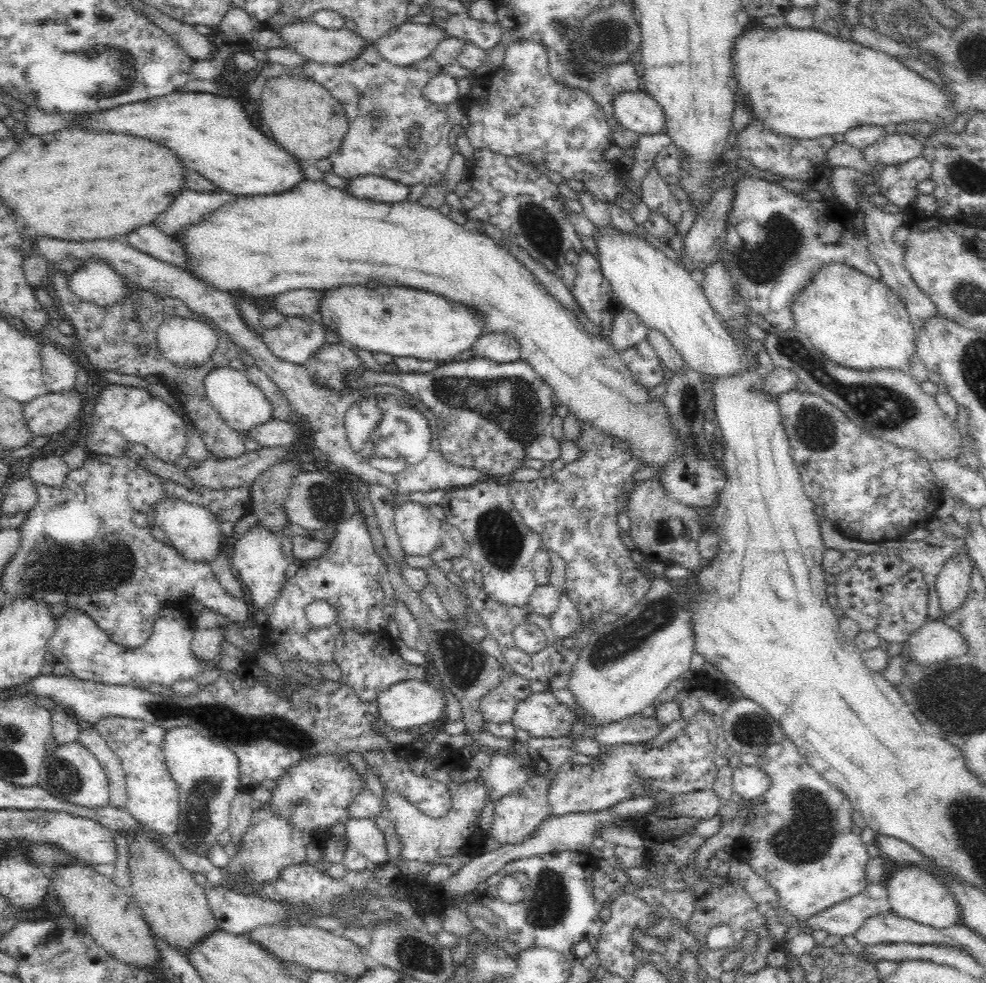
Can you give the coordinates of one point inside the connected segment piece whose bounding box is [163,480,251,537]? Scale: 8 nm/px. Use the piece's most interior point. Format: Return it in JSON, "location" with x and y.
{"location":[228,505]}

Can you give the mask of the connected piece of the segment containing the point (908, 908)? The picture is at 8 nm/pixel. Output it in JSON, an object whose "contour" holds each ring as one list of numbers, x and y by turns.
{"contour":[[903,866,889,876,886,885,892,912,933,929,950,928,961,923,961,910,954,896,928,871,916,866]]}

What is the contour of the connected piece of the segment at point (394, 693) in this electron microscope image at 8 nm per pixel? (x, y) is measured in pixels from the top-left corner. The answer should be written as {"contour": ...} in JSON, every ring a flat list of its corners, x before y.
{"contour":[[400,680,384,689,376,701,380,717,396,730,415,732,422,725,440,723,444,717,445,700,439,685,433,680]]}

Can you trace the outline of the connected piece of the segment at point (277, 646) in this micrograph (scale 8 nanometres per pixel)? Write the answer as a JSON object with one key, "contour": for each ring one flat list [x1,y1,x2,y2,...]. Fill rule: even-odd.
{"contour":[[358,512,352,518,340,523,337,533,332,541,330,541,330,550,324,550,322,554,312,559,312,564,308,564,308,560,299,563,296,573,288,578,287,583,283,586,283,593,279,594,279,598,272,601,262,610,266,614,266,622,261,628,262,638,259,648,265,648,272,653,280,664,292,661,294,666,299,666,301,661,305,661,313,666,319,667,325,663,335,662,335,642,340,633,346,631,356,631,358,633,372,633,372,635,383,635,388,632,387,627,389,619,393,618,393,614,388,613,384,609,384,591,380,587,380,582,385,579,387,570,386,565,382,563,382,559,374,552,370,535,366,523,364,523,363,515],[314,600,326,600,337,612,337,621,332,626,324,628,314,627,310,625,304,608]]}

